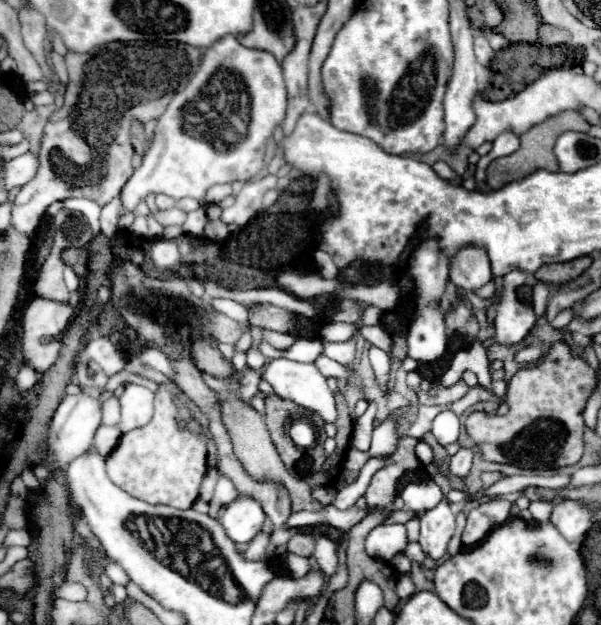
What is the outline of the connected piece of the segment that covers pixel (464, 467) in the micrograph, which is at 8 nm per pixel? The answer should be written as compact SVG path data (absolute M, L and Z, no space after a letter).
M460 448L452 458L450 458L450 474L458 478L466 478L472 468L472 450L470 448Z

